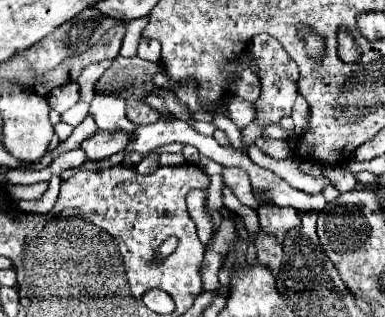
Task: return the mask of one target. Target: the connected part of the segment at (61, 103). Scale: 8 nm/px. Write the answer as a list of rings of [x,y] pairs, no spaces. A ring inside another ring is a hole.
[[[67,83],[65,87],[55,87],[47,95],[47,99],[49,99],[49,105],[55,111],[63,113],[63,111],[67,111],[69,107],[73,107],[79,101],[79,85],[77,83]]]

